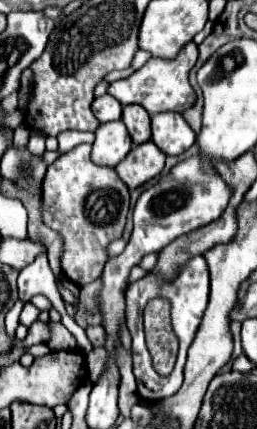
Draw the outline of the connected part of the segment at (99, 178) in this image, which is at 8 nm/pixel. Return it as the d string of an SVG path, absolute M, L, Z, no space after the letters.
M82 143L60 155L48 167L42 185L42 221L64 239L60 267L64 277L80 287L100 277L108 261L106 247L122 237L130 205L128 187L112 167L94 165L90 161L90 149L92 145Z

